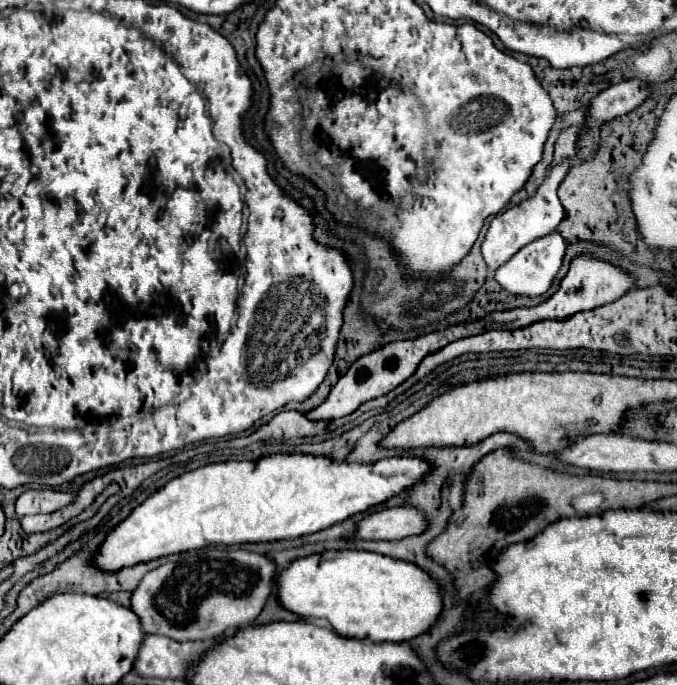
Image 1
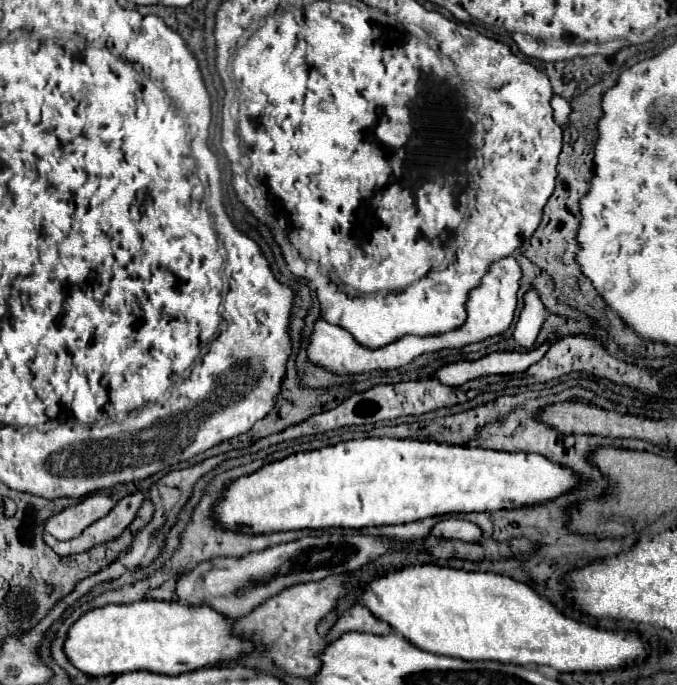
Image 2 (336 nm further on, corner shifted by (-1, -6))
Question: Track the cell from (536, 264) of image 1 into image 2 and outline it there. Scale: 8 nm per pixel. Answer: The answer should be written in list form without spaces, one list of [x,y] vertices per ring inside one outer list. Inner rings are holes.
[[[530,288],[524,296],[524,308],[522,308],[520,318],[516,322],[516,328],[514,328],[516,344],[530,350],[544,320],[546,320],[546,306],[540,298],[540,292],[536,288]]]

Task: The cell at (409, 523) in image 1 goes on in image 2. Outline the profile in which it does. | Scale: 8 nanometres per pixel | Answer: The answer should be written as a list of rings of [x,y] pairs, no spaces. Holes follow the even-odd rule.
[[[446,518],[440,520],[432,530],[430,536],[442,538],[442,540],[464,540],[464,542],[478,542],[482,536],[482,530],[468,522],[468,520],[458,520],[458,518]]]

